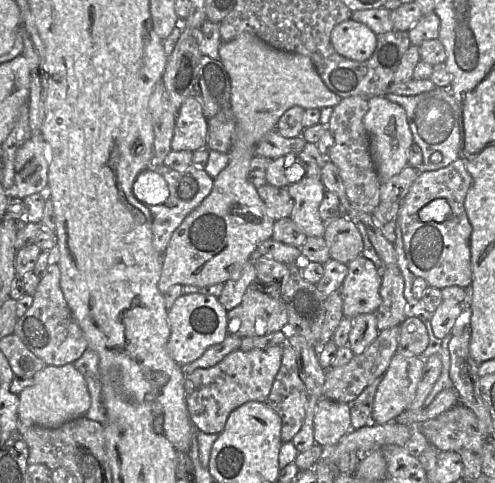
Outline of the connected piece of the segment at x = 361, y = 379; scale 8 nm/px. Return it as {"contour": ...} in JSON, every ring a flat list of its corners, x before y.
{"contour":[[400,326,379,331,376,339,359,355,345,365,330,367,325,373,323,385,323,398,341,403,349,403,355,400,362,391,376,378,382,377,389,367,390,361,398,350]]}

